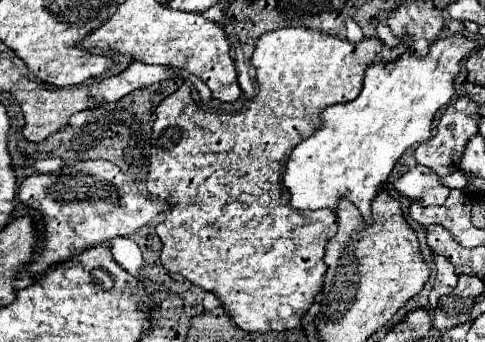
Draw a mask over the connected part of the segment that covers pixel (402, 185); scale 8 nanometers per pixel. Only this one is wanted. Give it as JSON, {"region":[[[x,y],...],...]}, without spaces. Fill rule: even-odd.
{"region":[[[417,164],[415,168],[407,170],[397,182],[395,188],[411,198],[411,200],[421,200],[421,204],[425,206],[437,206],[443,204],[449,196],[449,188],[441,182],[441,176],[437,172],[433,172],[427,166]]]}

